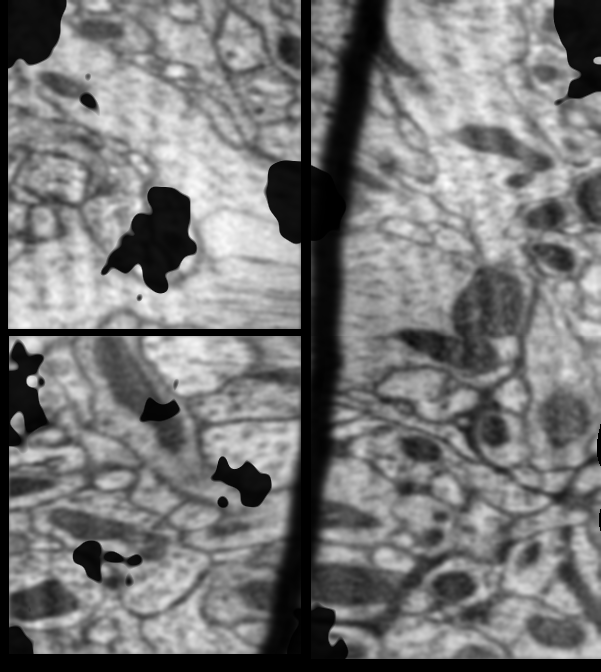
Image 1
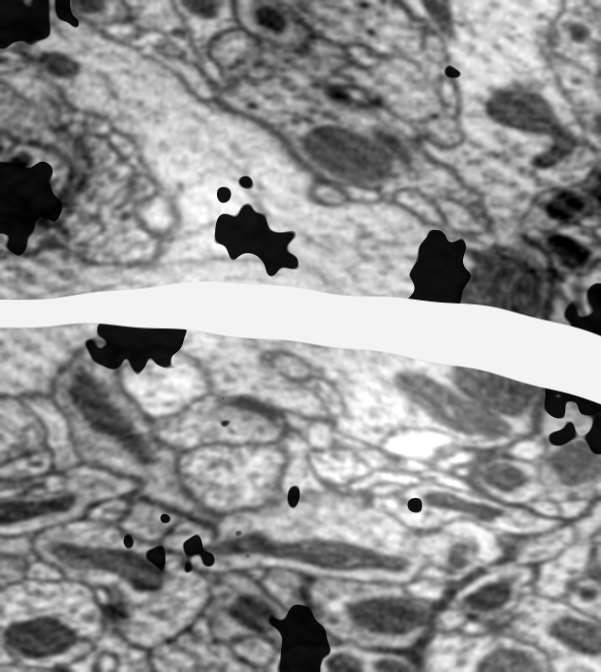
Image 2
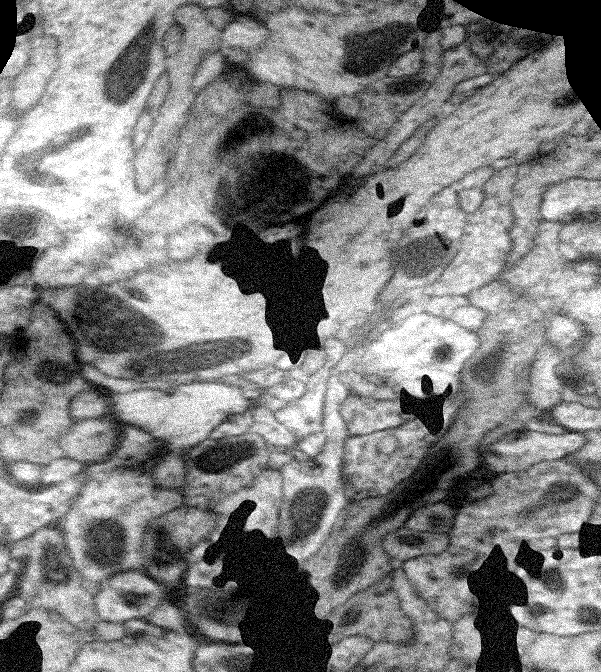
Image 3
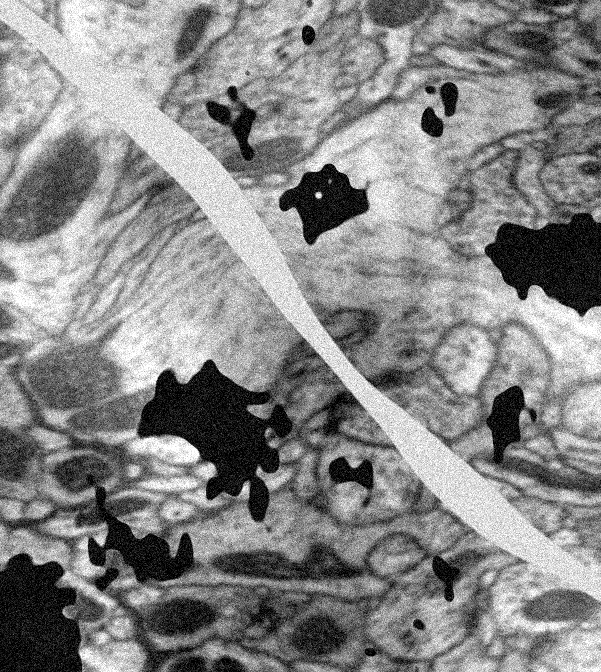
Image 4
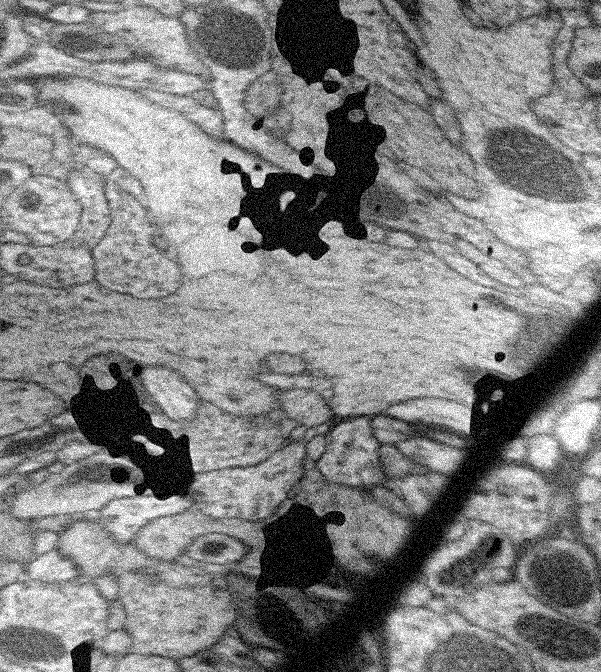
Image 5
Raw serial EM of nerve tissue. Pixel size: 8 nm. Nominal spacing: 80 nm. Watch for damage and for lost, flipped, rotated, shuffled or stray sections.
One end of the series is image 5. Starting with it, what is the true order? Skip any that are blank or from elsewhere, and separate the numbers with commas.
5, 4, 2, 1, 3

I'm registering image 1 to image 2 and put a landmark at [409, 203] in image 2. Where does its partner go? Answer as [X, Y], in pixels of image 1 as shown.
[402, 232]

